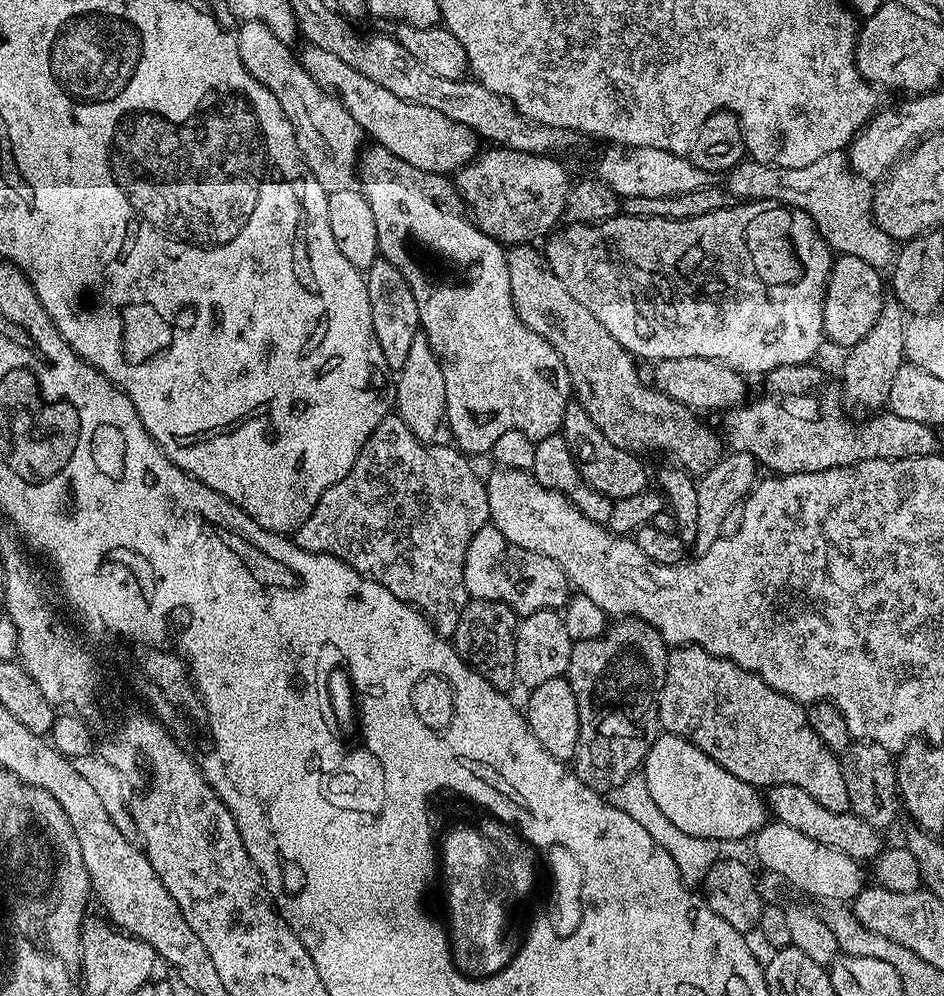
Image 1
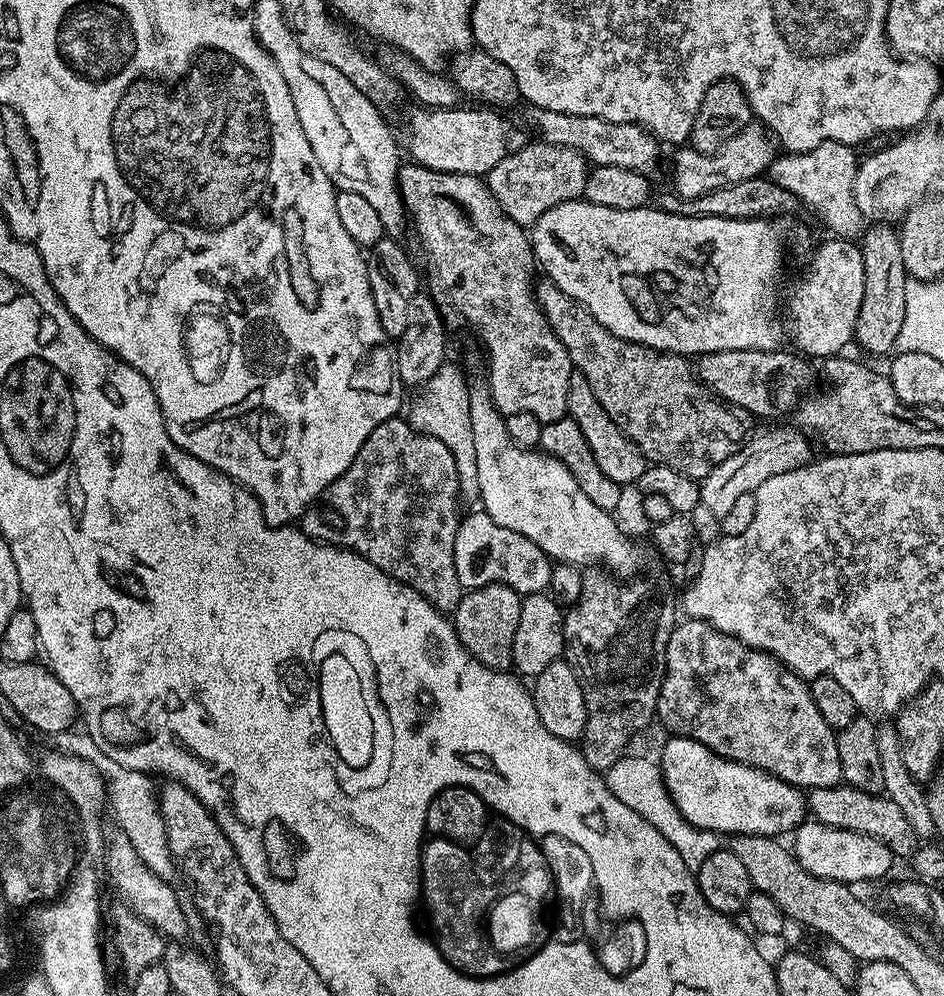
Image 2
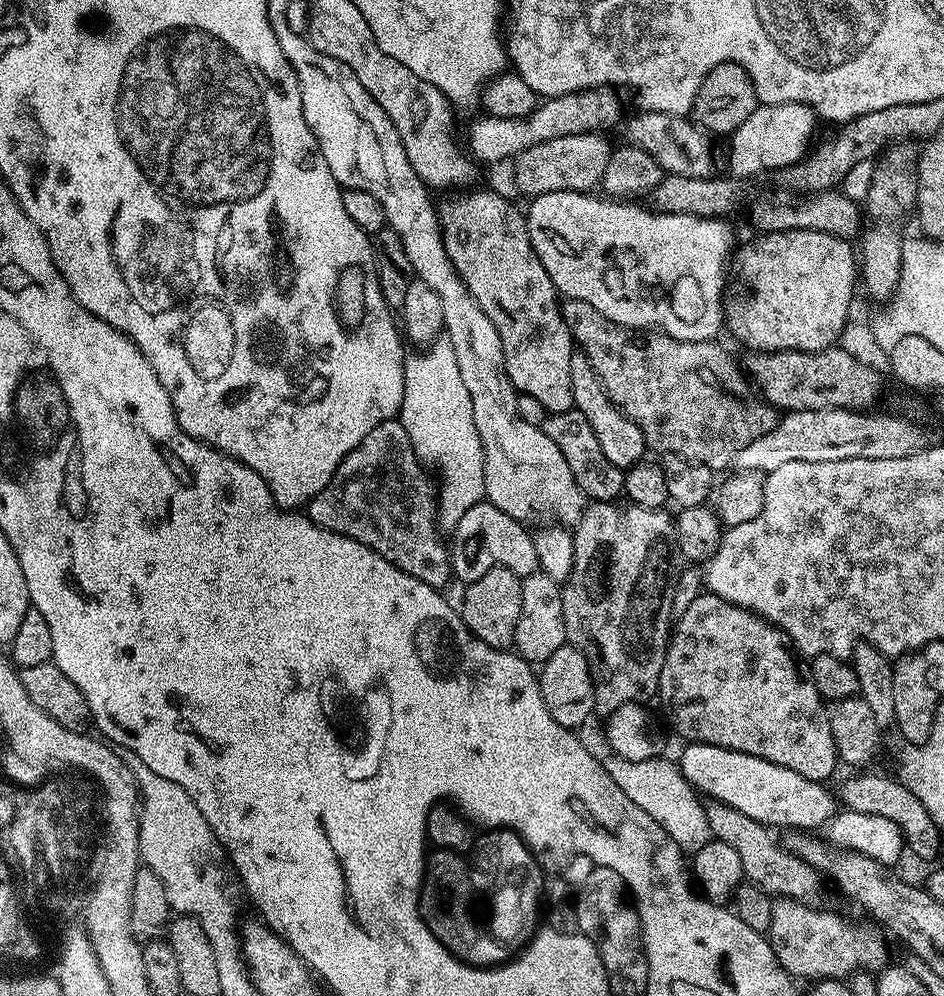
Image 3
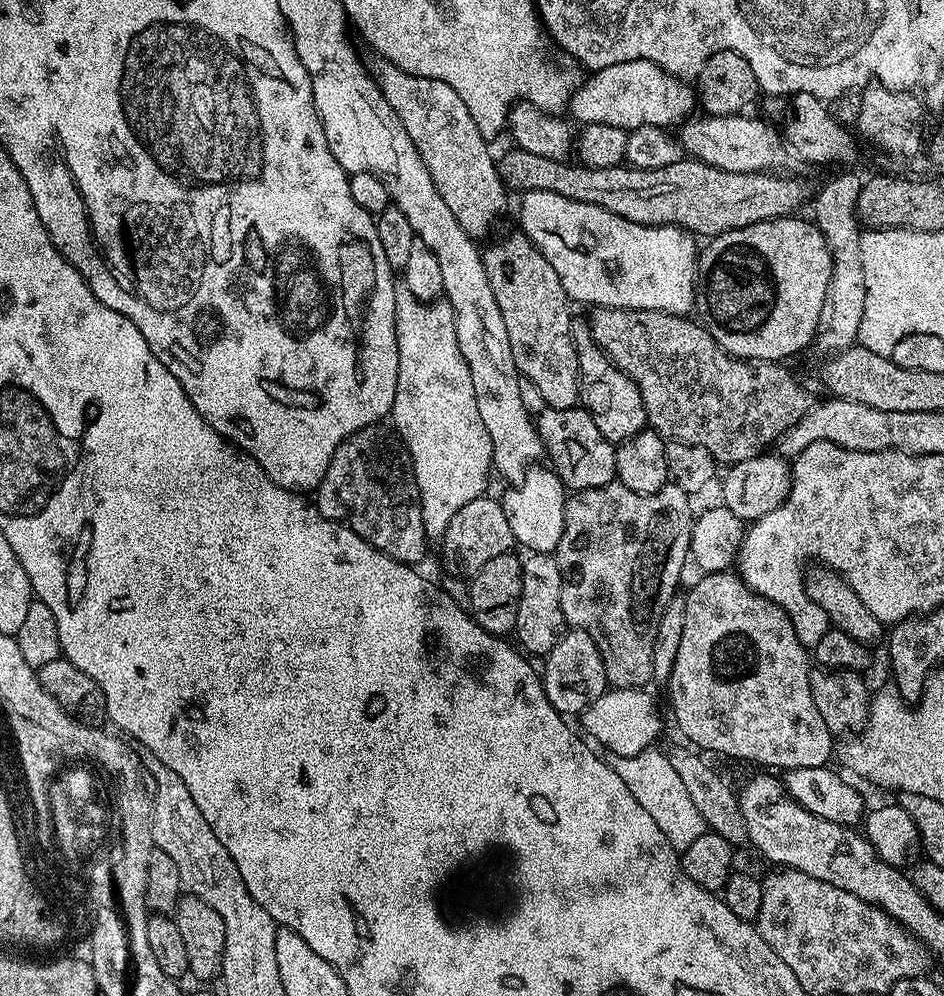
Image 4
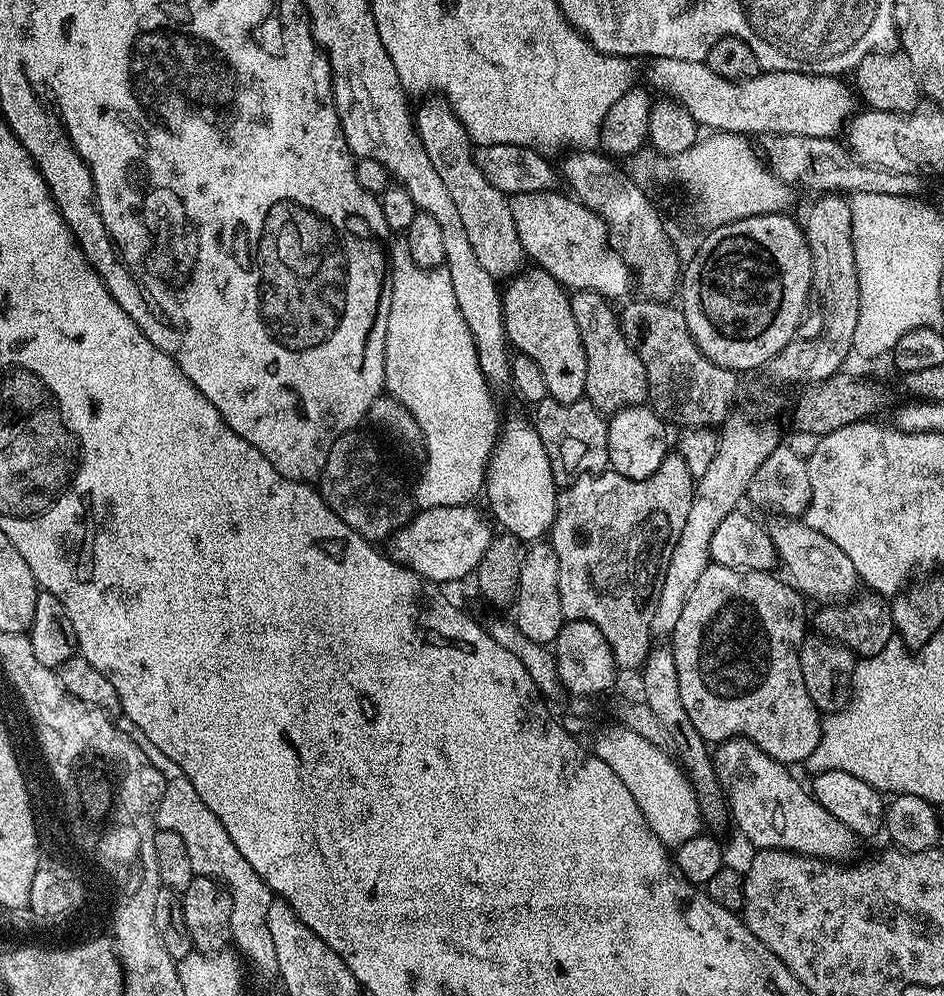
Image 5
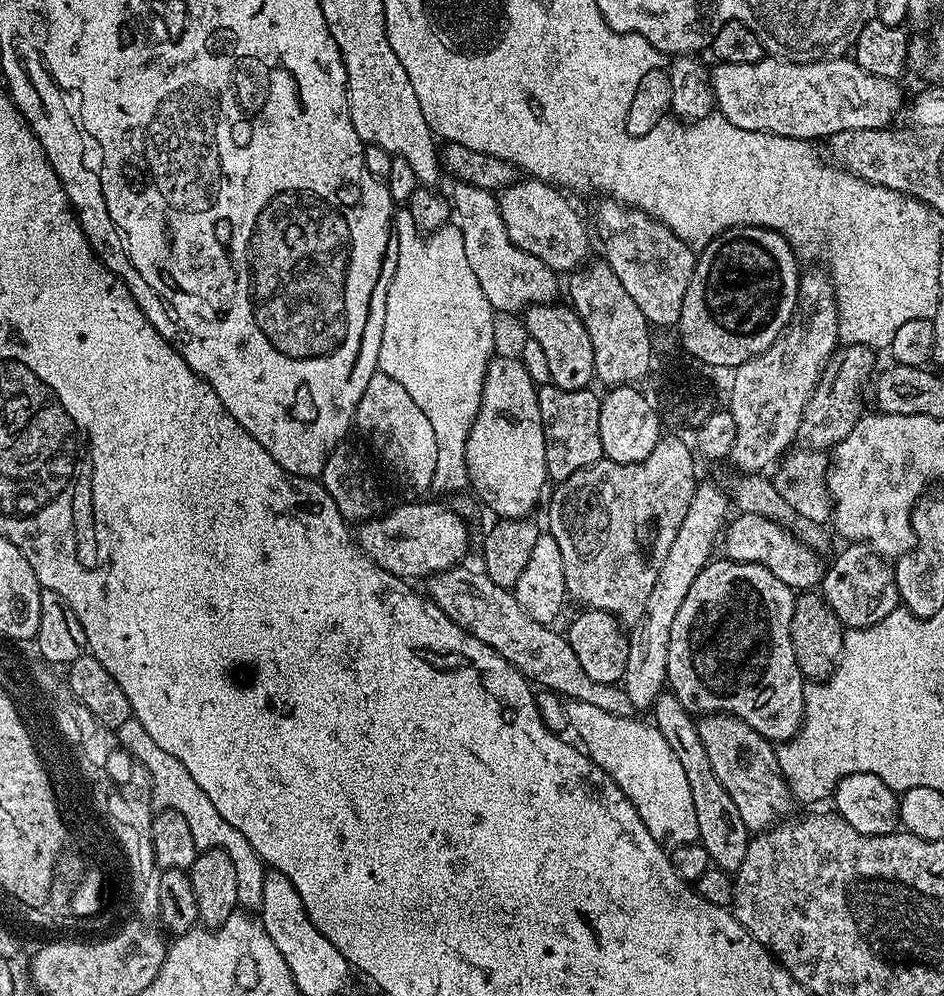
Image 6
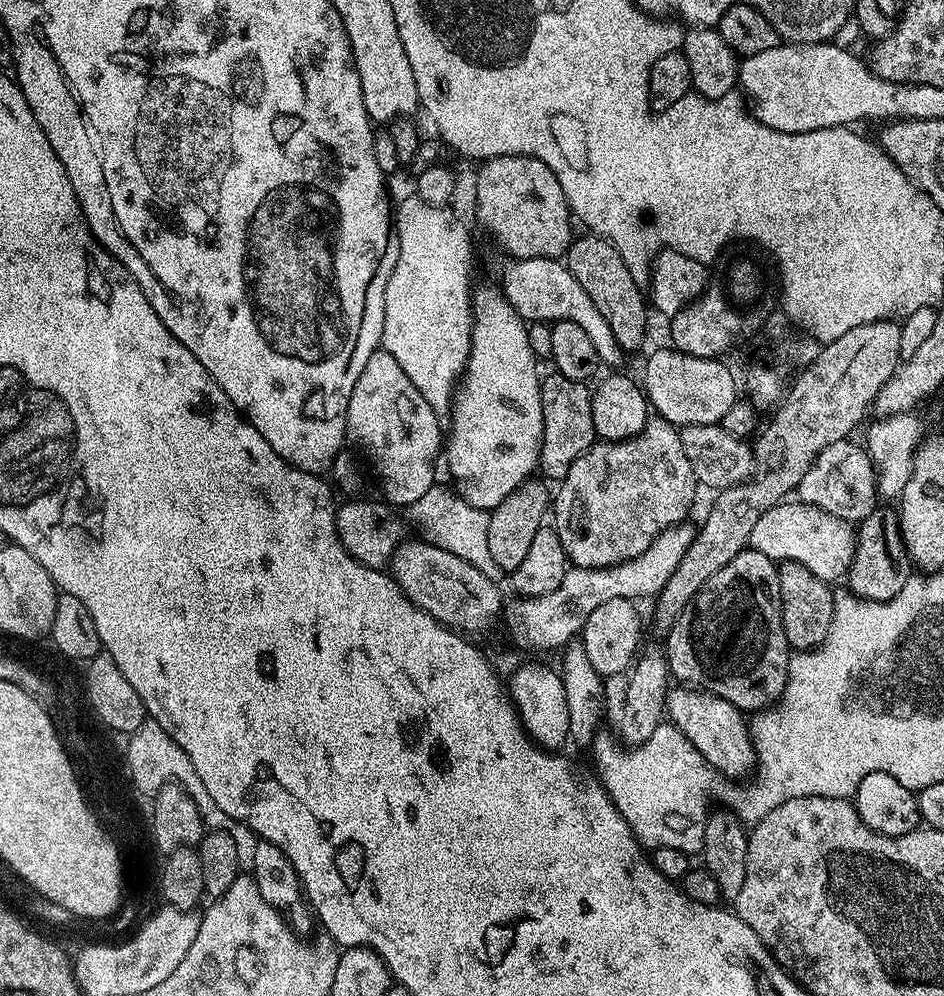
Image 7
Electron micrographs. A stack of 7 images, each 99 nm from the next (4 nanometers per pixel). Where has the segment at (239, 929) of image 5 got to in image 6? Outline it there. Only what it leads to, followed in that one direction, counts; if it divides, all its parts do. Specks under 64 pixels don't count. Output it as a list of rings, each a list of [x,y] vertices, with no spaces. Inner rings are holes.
[[[135,718],[122,722],[118,737],[120,747],[133,760],[144,764],[150,774],[153,809],[173,808],[178,814],[182,814],[182,818],[186,818],[186,823],[190,826],[190,835],[194,837],[194,846],[198,850],[206,848],[226,850],[226,854],[230,854],[230,860],[234,862],[234,871],[238,873],[239,907],[244,910],[259,909],[266,865],[254,850],[254,846],[250,846],[250,842],[242,838],[240,831],[234,830],[234,826],[230,826],[230,822],[226,822],[226,818],[222,818],[222,814],[214,810],[214,802],[210,802],[210,798],[206,798],[206,790],[202,790],[202,786],[198,786],[198,782],[190,778],[190,770],[186,770],[186,766],[182,766],[182,762],[174,758],[174,754],[166,754],[166,750],[162,750],[162,746],[158,746],[158,742],[150,738],[142,722],[138,722]]]

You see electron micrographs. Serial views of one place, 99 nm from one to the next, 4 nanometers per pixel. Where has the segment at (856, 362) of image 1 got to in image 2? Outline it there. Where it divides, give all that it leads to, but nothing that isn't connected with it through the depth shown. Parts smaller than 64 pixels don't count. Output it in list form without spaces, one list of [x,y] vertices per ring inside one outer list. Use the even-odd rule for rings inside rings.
[[[873,223],[859,241],[862,266],[866,266],[866,290],[862,290],[862,306],[858,310],[854,340],[876,356],[883,352],[891,353],[896,347],[902,321],[906,318],[906,286],[910,279],[902,262],[900,233],[888,224],[891,223]]]

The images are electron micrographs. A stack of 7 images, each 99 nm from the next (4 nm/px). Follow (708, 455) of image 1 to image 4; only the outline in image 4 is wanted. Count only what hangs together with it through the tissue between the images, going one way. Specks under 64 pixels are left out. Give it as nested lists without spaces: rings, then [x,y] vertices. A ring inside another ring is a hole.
[[[593,307],[591,312],[592,316],[589,315],[587,321],[588,328],[594,334],[594,342],[612,359],[614,366],[618,366],[618,370],[626,373],[638,386],[651,431],[664,437],[665,441],[677,440],[678,442],[686,442],[690,446],[702,446],[702,450],[710,450],[717,465],[731,466],[738,462],[746,462],[746,458],[754,458],[765,450],[771,449],[768,447],[771,444],[773,447],[779,441],[780,436],[786,434],[786,430],[797,424],[814,406],[811,394],[784,369],[783,363],[774,360],[740,360],[737,356],[732,356],[726,350],[722,350],[722,346],[718,346],[718,342],[714,342],[714,338],[704,329],[703,324],[695,319],[665,312],[655,312],[654,310],[628,310],[627,308]]]

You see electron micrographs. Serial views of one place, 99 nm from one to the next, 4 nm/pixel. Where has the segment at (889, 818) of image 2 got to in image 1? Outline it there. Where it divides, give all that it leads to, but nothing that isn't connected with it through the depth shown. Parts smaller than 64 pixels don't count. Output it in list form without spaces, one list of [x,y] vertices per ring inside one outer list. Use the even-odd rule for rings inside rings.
[[[775,784],[773,788],[767,789],[766,803],[771,815],[779,823],[798,830],[798,834],[806,834],[806,838],[814,838],[814,842],[822,842],[822,846],[834,846],[861,862],[875,860],[886,847],[885,841],[880,841],[881,833],[871,828],[862,818],[855,816],[851,810],[826,810],[826,806],[822,806],[822,802],[814,802],[814,798],[810,798],[810,794],[802,790],[802,786]]]

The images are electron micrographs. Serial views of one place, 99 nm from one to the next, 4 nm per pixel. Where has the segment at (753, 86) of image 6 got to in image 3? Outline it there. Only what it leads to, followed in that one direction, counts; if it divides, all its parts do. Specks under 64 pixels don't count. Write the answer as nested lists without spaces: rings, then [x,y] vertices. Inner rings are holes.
[[[607,87],[602,88],[588,88],[585,92],[571,92],[570,94],[562,94],[561,96],[549,96],[543,102],[537,103],[535,110],[531,112],[529,116],[524,118],[498,118],[497,116],[490,116],[487,114],[481,115],[481,120],[476,120],[472,125],[468,128],[468,144],[466,140],[466,148],[470,153],[473,161],[479,162],[481,165],[484,164],[496,164],[499,160],[508,160],[511,161],[513,158],[517,156],[521,156],[527,148],[530,146],[534,146],[538,142],[546,142],[547,140],[553,140],[554,138],[562,138],[566,134],[582,134],[583,132],[599,132],[603,133],[605,131],[604,128],[612,128],[621,123],[622,115],[620,116],[620,100],[616,96],[617,93],[615,91],[609,90]]]

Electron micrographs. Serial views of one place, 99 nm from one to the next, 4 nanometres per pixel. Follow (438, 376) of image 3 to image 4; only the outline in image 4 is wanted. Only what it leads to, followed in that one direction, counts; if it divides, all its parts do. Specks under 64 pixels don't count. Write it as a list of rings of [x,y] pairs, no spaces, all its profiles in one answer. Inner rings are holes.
[[[407,290],[396,293],[396,345],[398,386],[394,390],[391,427],[408,450],[420,491],[424,534],[429,541],[444,539],[446,526],[462,506],[485,495],[488,472],[493,471],[492,443],[478,415],[474,381],[458,350],[454,314],[441,298],[425,302]]]

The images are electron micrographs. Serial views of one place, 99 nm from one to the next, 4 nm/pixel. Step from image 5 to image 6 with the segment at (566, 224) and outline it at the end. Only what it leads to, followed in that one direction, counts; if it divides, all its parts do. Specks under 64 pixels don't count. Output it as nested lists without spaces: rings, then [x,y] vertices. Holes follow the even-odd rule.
[[[528,178],[528,181],[517,182],[503,189],[499,193],[500,213],[502,222],[506,222],[506,234],[510,234],[512,244],[539,260],[548,260],[552,256],[584,256],[588,252],[588,232],[580,221],[578,213],[572,209],[572,204],[564,196],[565,193],[559,187],[553,186],[540,178]]]

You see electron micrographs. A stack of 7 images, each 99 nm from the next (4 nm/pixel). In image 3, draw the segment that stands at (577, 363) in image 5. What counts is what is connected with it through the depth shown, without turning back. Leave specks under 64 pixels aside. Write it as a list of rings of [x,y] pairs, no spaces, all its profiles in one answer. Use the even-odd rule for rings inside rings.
[[[475,188],[453,191],[445,195],[448,197],[444,201],[439,201],[440,233],[446,254],[470,290],[474,302],[478,302],[486,318],[494,322],[494,330],[498,330],[498,338],[502,338],[504,372],[517,393],[542,402],[548,414],[573,411],[570,390],[570,358],[574,351],[572,335],[560,313],[561,297],[530,242],[525,213],[521,209],[519,212],[502,193],[491,192],[488,188]]]

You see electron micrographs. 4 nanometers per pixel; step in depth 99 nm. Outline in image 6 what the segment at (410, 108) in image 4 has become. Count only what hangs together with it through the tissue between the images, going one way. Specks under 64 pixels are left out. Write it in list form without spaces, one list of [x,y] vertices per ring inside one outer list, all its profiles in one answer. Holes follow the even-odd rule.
[[[453,183],[450,191],[450,203],[454,223],[460,229],[462,242],[466,246],[466,258],[470,262],[470,270],[474,270],[474,278],[478,278],[478,286],[482,286],[482,294],[486,294],[486,302],[497,313],[523,313],[531,304],[550,304],[561,295],[562,284],[556,281],[548,260],[534,258],[526,250],[512,244],[510,234],[506,234],[506,222],[502,222],[500,201],[495,195],[478,186],[464,183]]]

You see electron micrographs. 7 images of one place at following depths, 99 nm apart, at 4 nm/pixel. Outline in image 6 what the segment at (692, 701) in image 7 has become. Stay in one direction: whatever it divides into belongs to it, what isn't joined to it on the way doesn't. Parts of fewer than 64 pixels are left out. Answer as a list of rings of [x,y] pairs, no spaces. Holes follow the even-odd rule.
[[[704,714],[696,720],[696,726],[719,782],[734,798],[744,823],[753,833],[771,828],[793,815],[794,797],[778,766],[773,741],[758,734],[758,730],[746,726],[746,722],[737,716]]]

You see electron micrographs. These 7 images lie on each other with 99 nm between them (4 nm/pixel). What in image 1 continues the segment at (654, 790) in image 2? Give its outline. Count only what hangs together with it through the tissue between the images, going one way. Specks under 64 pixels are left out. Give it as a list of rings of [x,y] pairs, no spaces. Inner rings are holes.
[[[634,774],[626,778],[626,782],[614,786],[610,799],[615,808],[622,810],[622,814],[630,814],[630,818],[634,818],[638,826],[643,826],[646,834],[650,834],[650,838],[654,838],[654,842],[658,842],[658,846],[662,846],[662,850],[666,850],[666,854],[674,858],[674,866],[678,866],[678,874],[682,874],[685,884],[703,885],[706,874],[710,874],[710,866],[714,866],[717,860],[721,859],[721,841],[682,834],[682,830],[678,830],[678,826],[674,826],[674,822],[670,822],[670,818],[666,818],[662,810],[658,810],[658,805],[654,803],[654,798],[650,795],[650,789],[646,786],[643,775]]]

